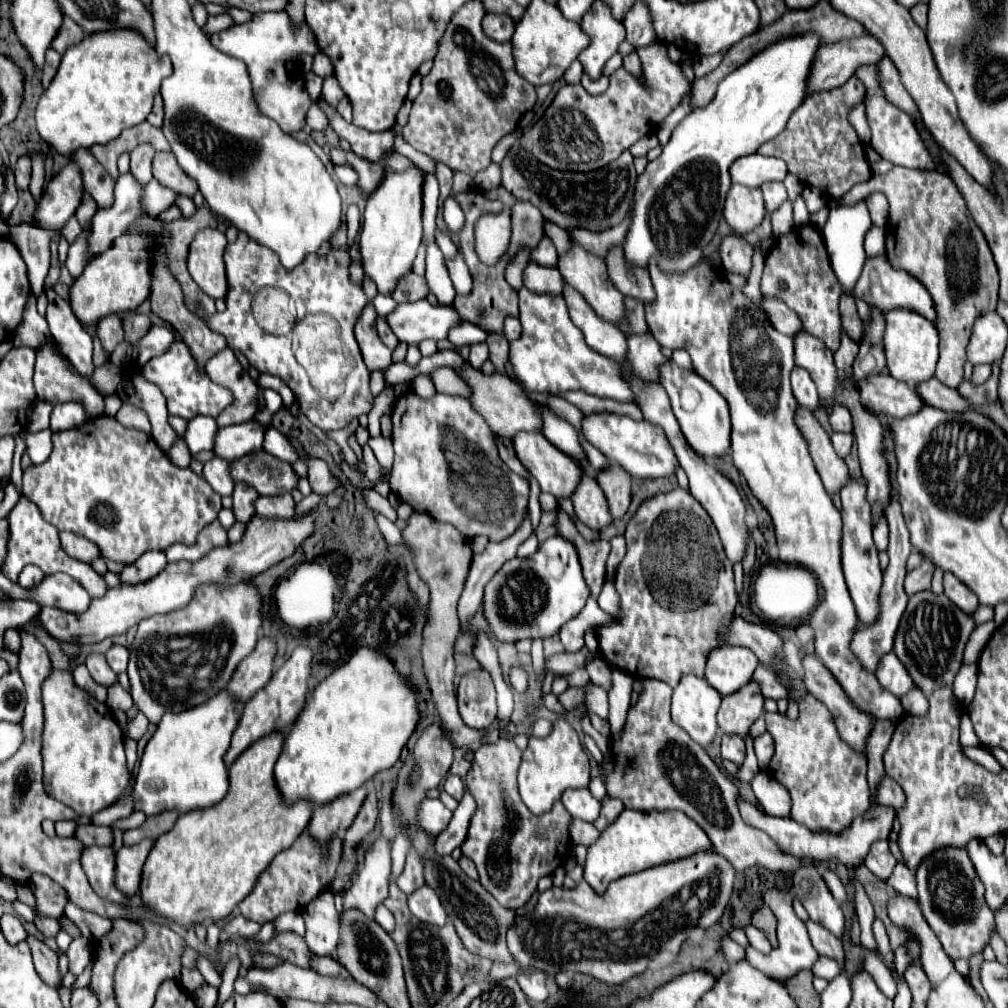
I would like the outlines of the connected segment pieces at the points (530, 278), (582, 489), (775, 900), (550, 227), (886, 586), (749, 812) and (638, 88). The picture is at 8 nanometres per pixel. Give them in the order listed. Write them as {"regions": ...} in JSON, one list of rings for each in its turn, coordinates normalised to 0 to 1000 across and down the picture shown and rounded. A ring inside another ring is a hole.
{"regions":[[[[526,257],[520,265],[518,275],[520,275],[520,285],[524,285],[526,289],[538,291],[538,285],[542,285],[544,291],[554,291],[554,293],[558,291],[558,277],[552,265],[540,265]]],[[[579,471],[573,481],[573,487],[569,487],[569,491],[565,495],[569,499],[569,507],[571,507],[573,517],[583,521],[585,525],[597,527],[599,523],[603,523],[607,519],[601,491],[597,489],[591,475]]],[[[766,880],[760,884],[758,888],[758,896],[766,902],[768,910],[772,912],[772,939],[764,945],[764,947],[753,946],[746,938],[740,939],[740,953],[754,961],[756,965],[760,965],[762,969],[766,971],[780,971],[780,969],[786,969],[786,965],[794,963],[794,961],[804,961],[806,955],[812,951],[812,945],[810,941],[806,939],[804,936],[804,930],[802,930],[802,924],[800,924],[800,918],[798,914],[788,906],[786,902],[786,892],[788,892],[788,886],[786,886],[786,880],[782,882],[772,882],[772,880]]],[[[542,219],[542,227],[540,227],[540,231],[546,233],[546,237],[550,239],[550,243],[552,243],[552,247],[554,247],[556,253],[560,253],[560,251],[565,249],[565,245],[567,245],[567,237],[565,237],[565,233],[563,233],[560,227],[552,227],[550,221],[544,221],[544,219]]],[[[887,489],[883,501],[879,503],[879,513],[881,513],[881,523],[883,523],[883,541],[881,541],[883,559],[877,564],[877,578],[875,578],[875,584],[873,584],[873,608],[871,608],[871,614],[865,620],[851,618],[851,622],[847,624],[845,636],[843,636],[845,648],[853,656],[855,664],[861,666],[861,668],[869,668],[871,656],[875,654],[875,650],[885,646],[887,630],[891,626],[891,618],[893,618],[895,608],[897,608],[899,598],[901,598],[901,590],[897,586],[897,572],[899,572],[899,557],[901,557],[901,551],[905,549],[905,539],[903,539],[903,527],[899,525],[899,519],[897,519],[893,501],[891,501],[891,489]]],[[[734,795],[734,807],[736,813],[750,820],[756,822],[760,828],[764,828],[770,838],[778,844],[784,846],[788,850],[796,850],[796,852],[810,852],[810,854],[821,854],[821,852],[831,852],[835,858],[839,858],[843,864],[847,864],[849,860],[853,860],[861,848],[861,842],[867,834],[871,832],[881,832],[881,826],[885,822],[885,814],[887,814],[887,807],[883,807],[883,803],[875,803],[875,799],[871,799],[869,803],[861,803],[857,809],[849,811],[845,814],[843,820],[839,820],[833,826],[821,826],[821,824],[804,824],[798,818],[792,818],[788,813],[784,811],[766,811],[758,805],[754,805],[752,801]]],[[[656,43],[636,47],[632,54],[639,66],[639,84],[621,68],[605,74],[605,86],[597,94],[585,94],[577,84],[558,84],[538,118],[520,130],[516,144],[548,168],[589,170],[603,164],[641,132],[649,132],[681,90],[685,90],[685,80],[677,74],[675,64],[663,59]]]]}

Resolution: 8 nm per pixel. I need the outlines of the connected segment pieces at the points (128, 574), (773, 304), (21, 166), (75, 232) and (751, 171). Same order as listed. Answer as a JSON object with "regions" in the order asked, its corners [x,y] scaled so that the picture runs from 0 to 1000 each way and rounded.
{"regions":[[[[145,547],[141,549],[141,553],[137,553],[137,557],[125,561],[119,568],[119,576],[133,580],[133,578],[141,578],[147,576],[149,572],[155,572],[163,563],[165,563],[165,551],[163,547]]],[[[762,295],[760,303],[756,303],[760,307],[760,311],[764,311],[764,318],[768,318],[768,324],[784,334],[790,334],[798,324],[796,318],[792,314],[792,311],[788,311],[780,301]]],[[[22,154],[14,166],[14,174],[16,174],[16,184],[20,188],[28,188],[30,184],[30,156]]],[[[71,213],[69,217],[67,217],[67,221],[63,223],[63,227],[62,227],[62,233],[71,241],[77,233],[81,231],[81,223],[77,221],[77,217],[75,217],[75,213]]],[[[754,152],[734,156],[724,166],[726,182],[734,182],[738,186],[754,186],[760,180],[778,180],[782,168],[774,156],[760,156]]]]}

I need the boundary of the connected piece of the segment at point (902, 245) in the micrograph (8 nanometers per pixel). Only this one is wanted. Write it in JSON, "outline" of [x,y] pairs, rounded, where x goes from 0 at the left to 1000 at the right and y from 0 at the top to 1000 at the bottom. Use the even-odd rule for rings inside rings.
{"outline":[[[887,166],[879,174],[865,174],[863,180],[847,184],[841,191],[833,195],[833,203],[845,203],[858,198],[864,191],[873,190],[879,193],[883,201],[881,227],[879,227],[879,255],[887,267],[897,267],[911,275],[923,293],[927,295],[927,303],[931,303],[931,330],[933,330],[933,356],[929,362],[929,374],[942,382],[950,384],[956,374],[956,358],[958,358],[958,342],[964,330],[966,316],[976,309],[986,309],[990,299],[990,267],[984,257],[984,249],[974,233],[974,229],[960,215],[958,201],[952,189],[944,184],[944,178],[935,170],[911,170]]]}

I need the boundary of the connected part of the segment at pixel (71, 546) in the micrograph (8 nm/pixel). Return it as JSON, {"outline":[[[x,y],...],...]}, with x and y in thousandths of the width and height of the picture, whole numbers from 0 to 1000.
{"outline":[[[60,529],[60,539],[62,539],[62,545],[73,553],[73,555],[79,555],[79,557],[93,557],[99,553],[99,545],[97,541],[93,541],[91,537],[87,535],[81,535],[73,529]]]}

